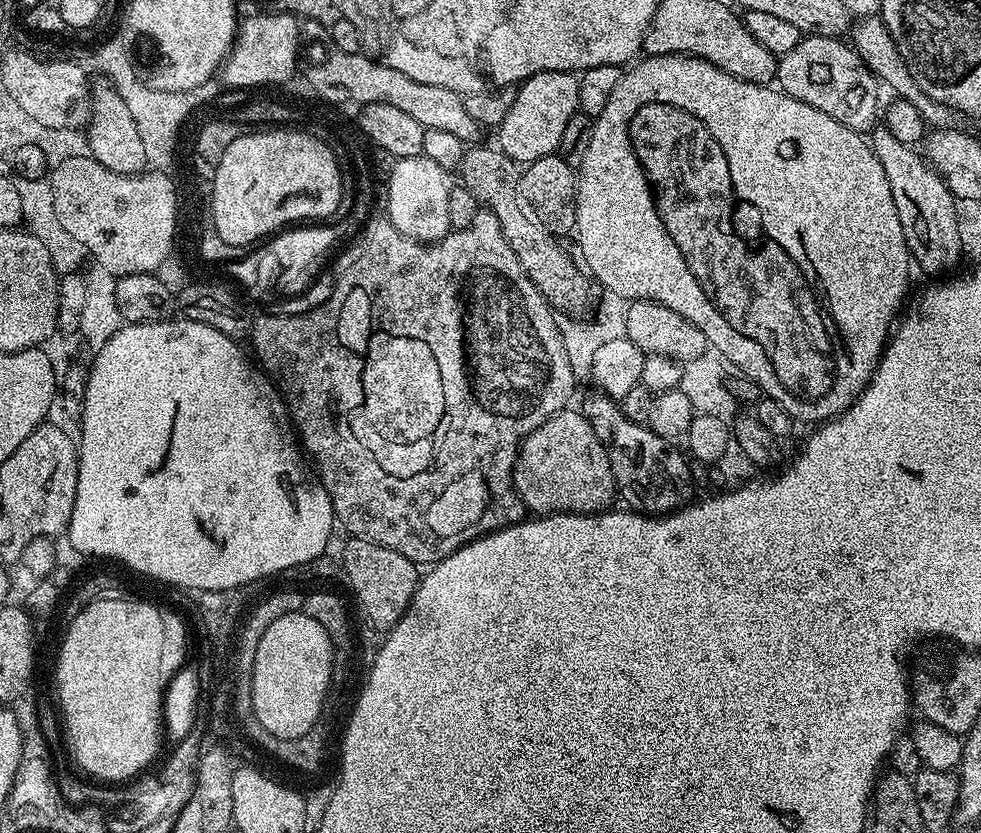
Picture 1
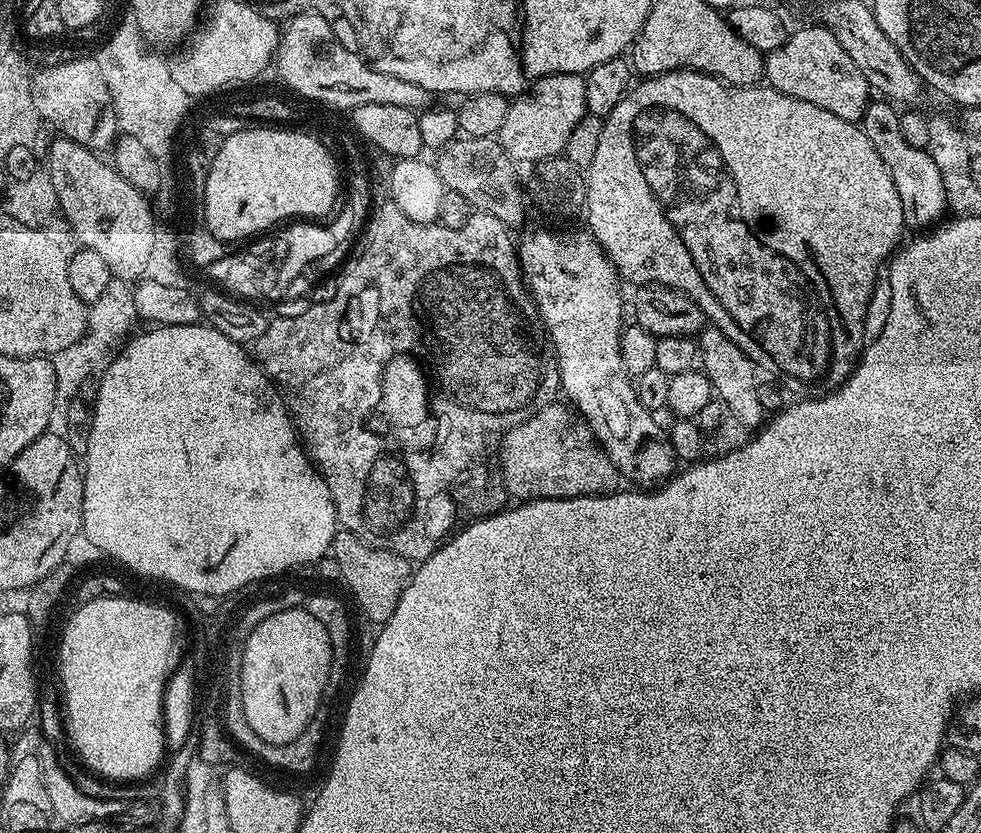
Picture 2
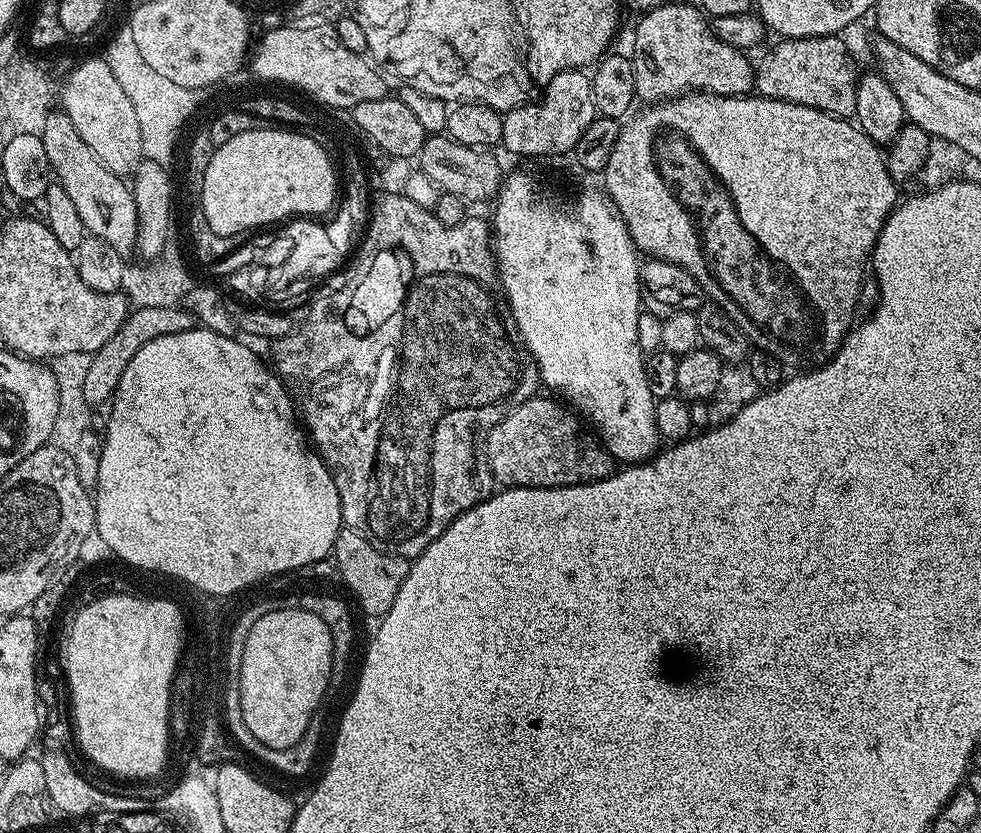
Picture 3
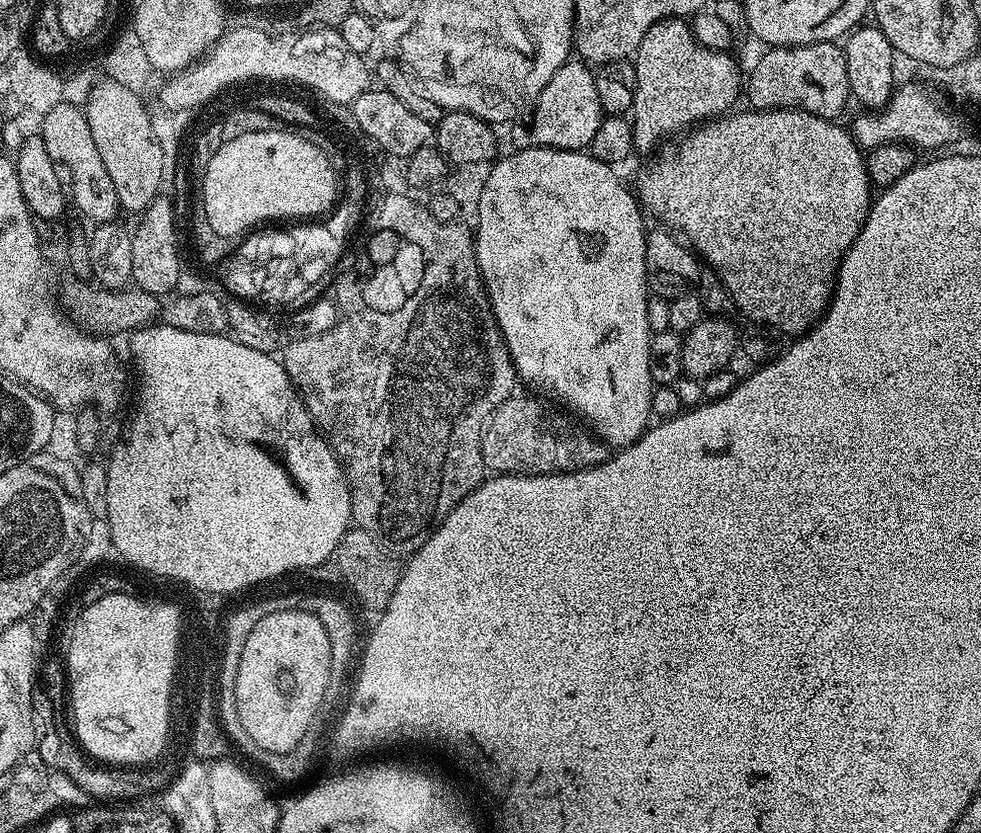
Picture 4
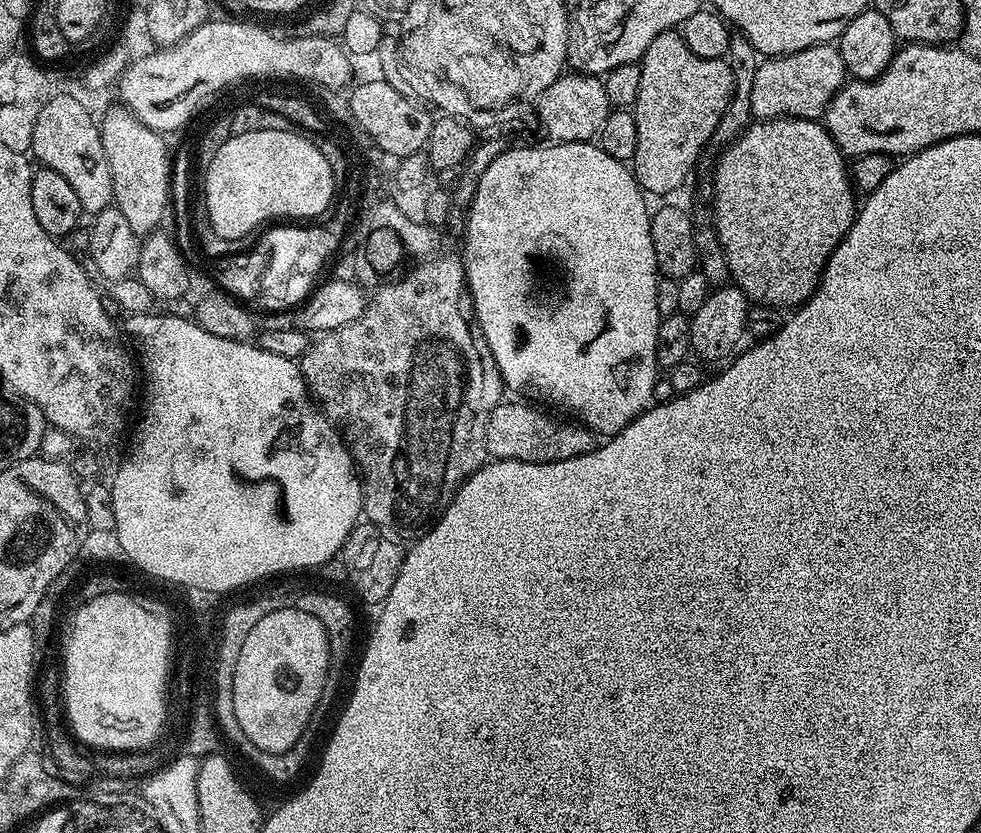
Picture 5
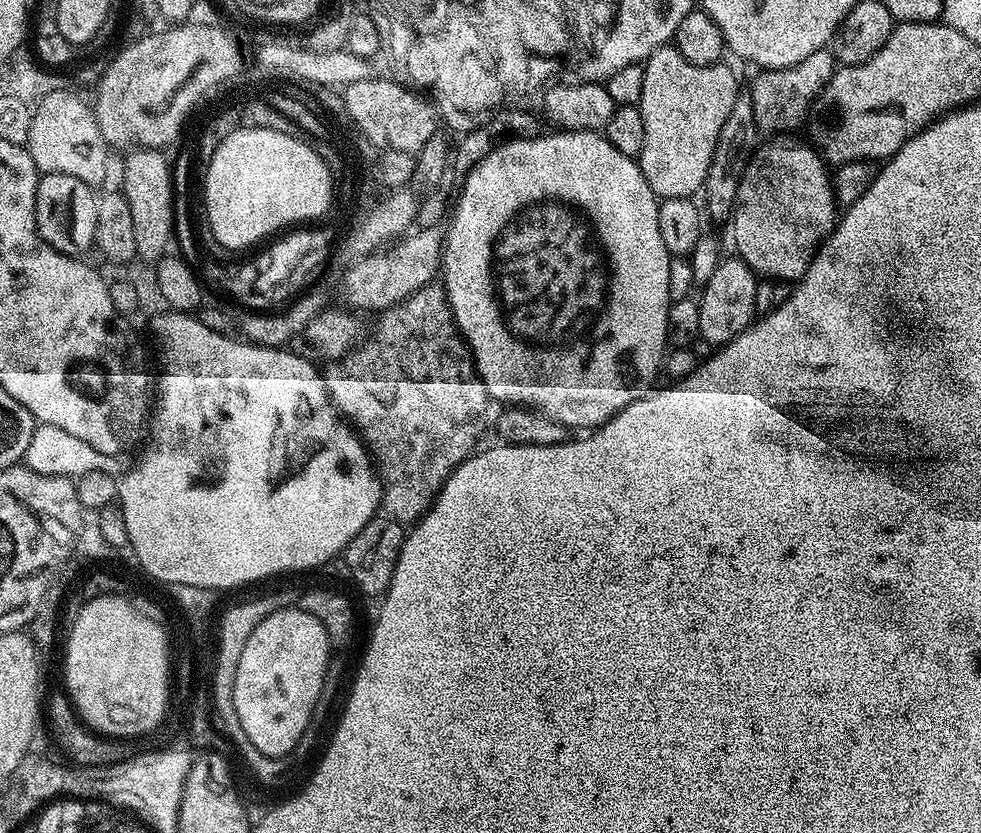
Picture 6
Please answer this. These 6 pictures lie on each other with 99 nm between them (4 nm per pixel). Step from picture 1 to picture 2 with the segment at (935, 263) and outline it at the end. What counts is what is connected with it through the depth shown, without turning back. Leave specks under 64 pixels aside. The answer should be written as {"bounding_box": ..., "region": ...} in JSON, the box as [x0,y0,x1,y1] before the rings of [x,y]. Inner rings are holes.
{"bounding_box":[858,98,950,230],"region":[[[876,98],[868,103],[864,116],[858,121],[866,138],[878,150],[882,162],[886,162],[886,170],[890,170],[890,178],[894,178],[894,186],[898,190],[898,198],[902,202],[902,218],[905,225],[912,230],[928,230],[939,225],[945,219],[950,205],[942,174],[935,165],[934,158],[928,151],[918,146],[910,146],[902,135],[900,112],[895,103],[884,98]]]}

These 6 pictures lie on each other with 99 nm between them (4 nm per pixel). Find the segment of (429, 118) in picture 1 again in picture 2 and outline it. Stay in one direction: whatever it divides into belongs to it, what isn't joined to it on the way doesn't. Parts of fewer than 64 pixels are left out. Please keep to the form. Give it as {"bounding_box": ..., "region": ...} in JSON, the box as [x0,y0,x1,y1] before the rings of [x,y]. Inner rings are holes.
{"bounding_box":[275,14,433,110],"region":[[[298,14],[287,23],[280,33],[280,47],[276,49],[275,59],[279,62],[285,79],[293,87],[309,96],[330,100],[329,109],[351,110],[366,106],[366,102],[379,102],[423,110],[433,103],[433,93],[422,86],[414,86],[414,82],[406,82],[403,78],[394,78],[394,74],[382,74],[382,70],[373,68],[360,52],[351,52],[338,46],[330,21],[322,18],[322,15]]]}

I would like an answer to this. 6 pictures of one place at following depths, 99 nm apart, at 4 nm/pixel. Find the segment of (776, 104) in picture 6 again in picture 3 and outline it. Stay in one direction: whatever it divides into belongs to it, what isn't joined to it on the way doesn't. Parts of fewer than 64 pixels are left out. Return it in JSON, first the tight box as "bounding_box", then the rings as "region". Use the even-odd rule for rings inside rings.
{"bounding_box":[755,36,858,117],"region":[[[807,36],[797,40],[781,39],[755,65],[755,91],[771,100],[810,106],[832,116],[855,117],[854,98],[858,67],[846,45],[835,36]]]}

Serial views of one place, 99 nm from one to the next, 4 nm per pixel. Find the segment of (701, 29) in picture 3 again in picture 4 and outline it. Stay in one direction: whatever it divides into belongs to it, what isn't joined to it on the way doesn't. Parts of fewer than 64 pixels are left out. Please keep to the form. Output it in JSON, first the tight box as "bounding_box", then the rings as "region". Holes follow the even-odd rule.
{"bounding_box":[630,18,742,153],"region":[[[669,18],[650,26],[634,53],[636,93],[630,113],[633,149],[637,153],[655,153],[665,138],[675,137],[701,122],[723,117],[731,109],[728,107],[742,96],[742,76],[740,80],[740,72],[732,58],[727,52],[706,50],[706,46],[694,38],[691,23],[683,19]]]}

